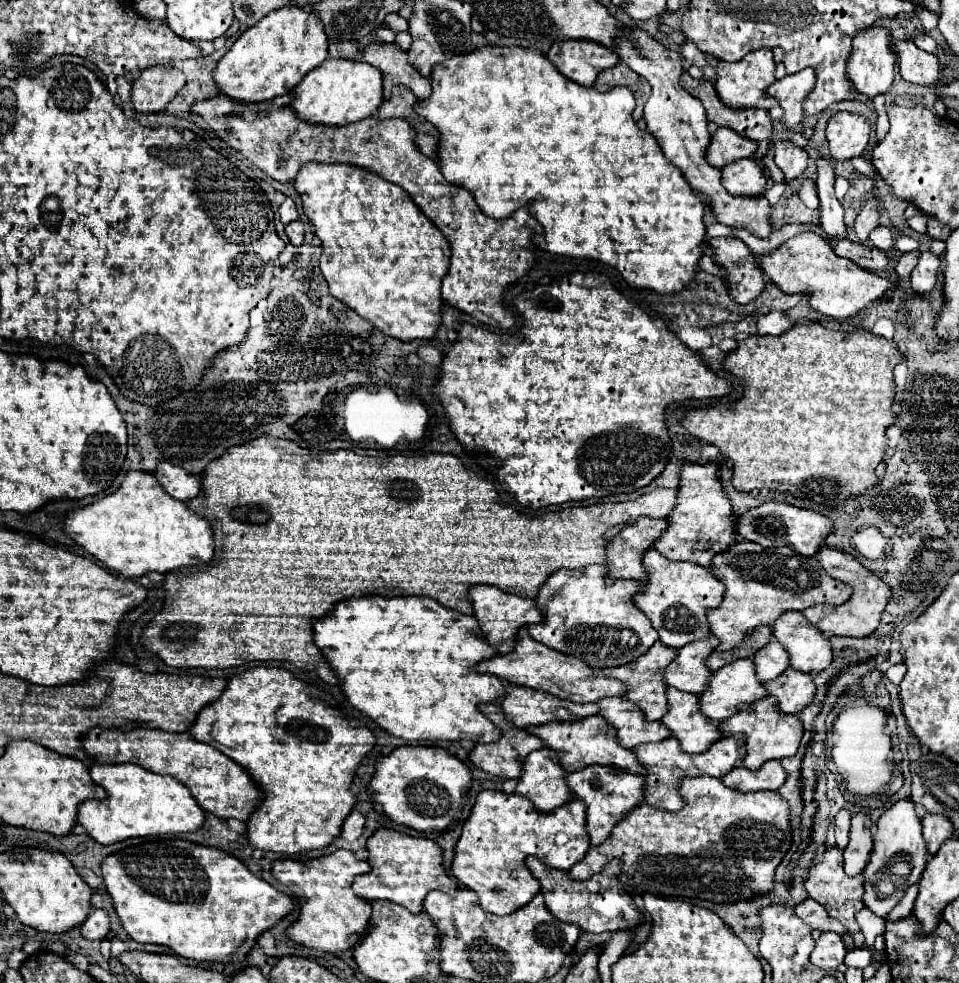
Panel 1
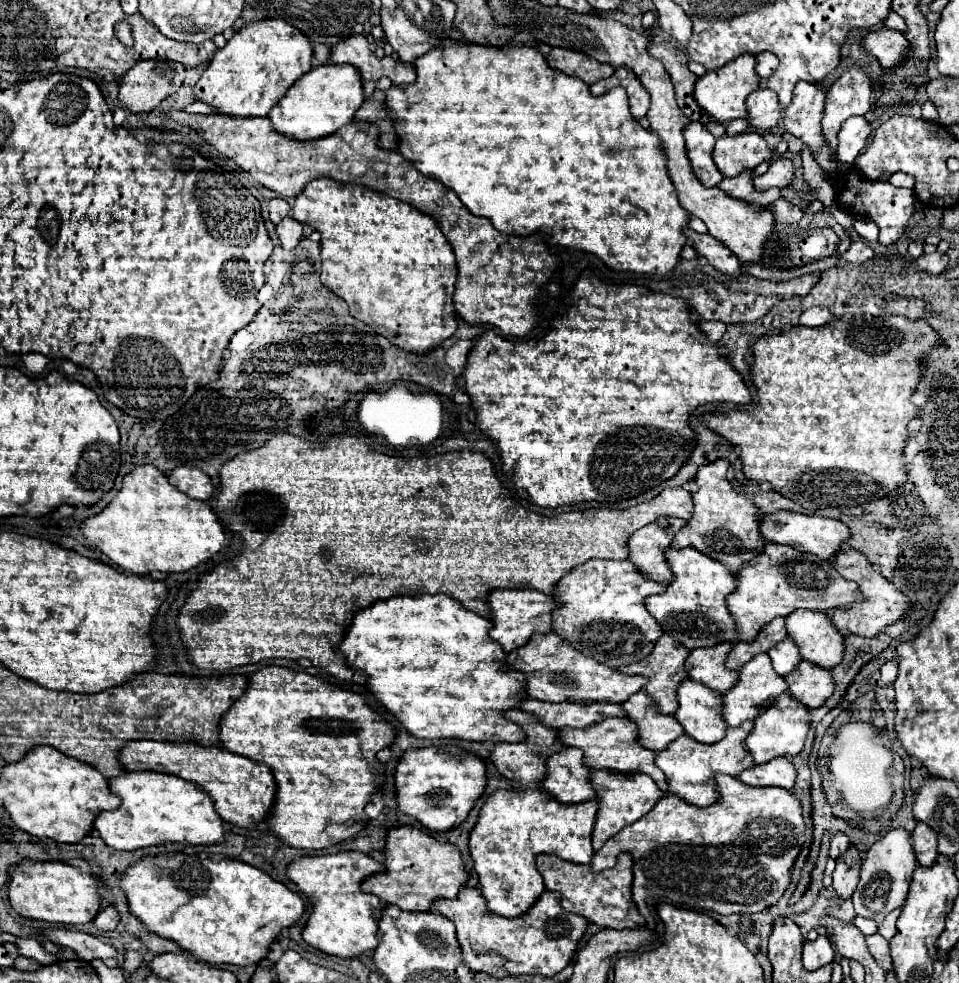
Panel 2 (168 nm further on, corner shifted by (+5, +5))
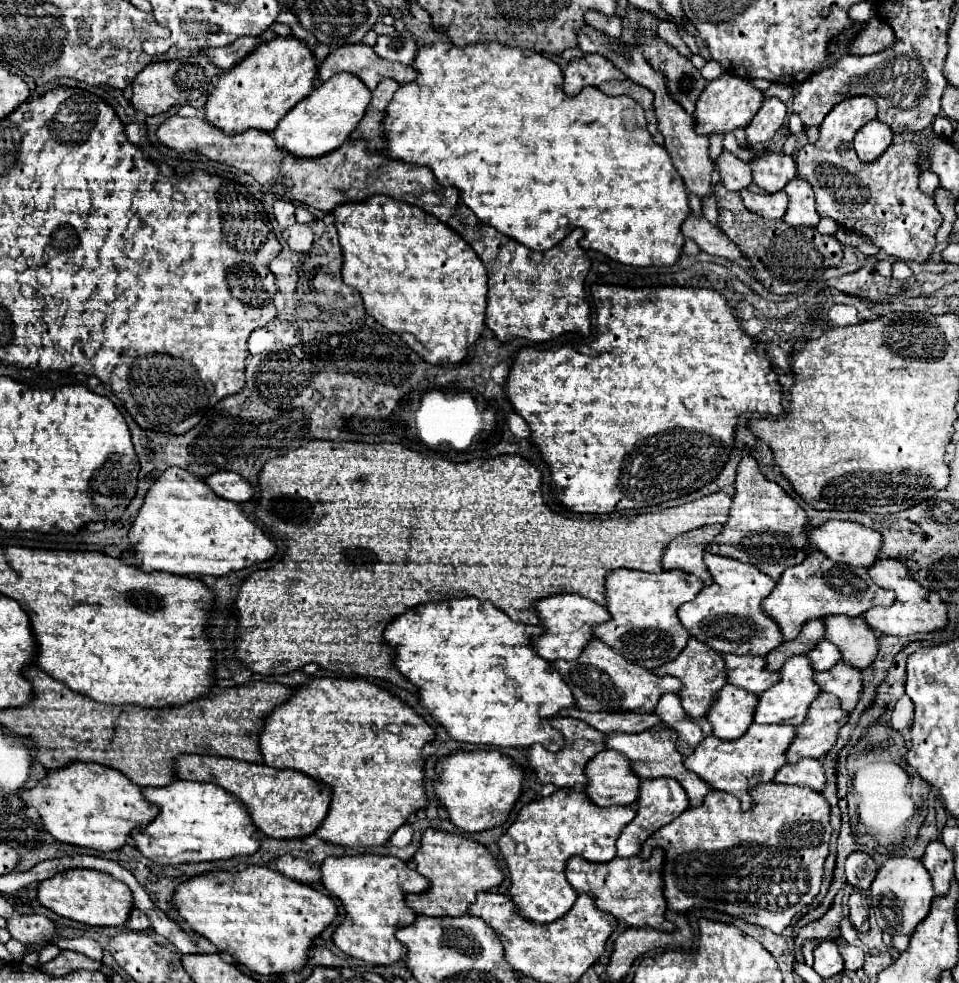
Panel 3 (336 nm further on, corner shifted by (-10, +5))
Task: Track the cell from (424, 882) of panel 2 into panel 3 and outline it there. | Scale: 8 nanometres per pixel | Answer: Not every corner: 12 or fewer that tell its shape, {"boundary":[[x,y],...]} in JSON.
{"boundary":[[427,829],[413,855],[417,915],[459,917],[503,881],[481,843]]}

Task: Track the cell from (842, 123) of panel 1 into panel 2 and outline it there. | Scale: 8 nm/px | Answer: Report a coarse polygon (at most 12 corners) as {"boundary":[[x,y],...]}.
{"boundary":[[864,117],[840,127],[838,161],[852,165],[872,129]]}

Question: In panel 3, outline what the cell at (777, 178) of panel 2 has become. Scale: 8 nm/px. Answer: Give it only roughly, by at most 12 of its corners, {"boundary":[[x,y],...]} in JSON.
{"boundary":[[797,177],[789,195],[785,223],[813,227],[819,221],[813,187]]}

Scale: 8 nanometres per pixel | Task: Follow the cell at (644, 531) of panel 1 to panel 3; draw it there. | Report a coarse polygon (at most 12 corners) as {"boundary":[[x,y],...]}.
{"boundary":[[721,527],[677,535],[661,555],[663,569],[681,569],[711,583],[703,549]]}

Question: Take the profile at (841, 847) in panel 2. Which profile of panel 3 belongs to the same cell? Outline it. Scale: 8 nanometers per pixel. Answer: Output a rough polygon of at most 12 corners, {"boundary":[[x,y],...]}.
{"boundary":[[853,851],[845,875],[853,887],[869,889],[877,863],[865,851]]}

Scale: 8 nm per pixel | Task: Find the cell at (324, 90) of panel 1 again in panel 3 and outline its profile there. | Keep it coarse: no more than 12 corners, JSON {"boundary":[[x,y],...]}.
{"boundary":[[353,73],[323,81],[273,131],[297,157],[341,147],[371,103]]}

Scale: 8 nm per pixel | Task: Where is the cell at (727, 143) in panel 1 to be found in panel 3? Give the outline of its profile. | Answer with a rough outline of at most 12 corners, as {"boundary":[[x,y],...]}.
{"boundary":[[763,149],[749,159],[753,183],[777,193],[795,179],[795,161]]}

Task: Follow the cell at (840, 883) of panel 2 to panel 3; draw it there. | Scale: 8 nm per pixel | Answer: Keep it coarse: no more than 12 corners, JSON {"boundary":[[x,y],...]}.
{"boundary":[[855,889],[849,897],[849,921],[867,931],[867,891]]}

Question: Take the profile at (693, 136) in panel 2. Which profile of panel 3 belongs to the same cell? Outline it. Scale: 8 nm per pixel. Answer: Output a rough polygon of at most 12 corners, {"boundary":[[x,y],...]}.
{"boundary":[[723,149],[715,161],[719,183],[741,191],[751,183],[751,167]]}

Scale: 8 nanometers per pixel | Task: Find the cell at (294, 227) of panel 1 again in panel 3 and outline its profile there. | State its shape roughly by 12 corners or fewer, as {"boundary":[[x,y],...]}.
{"boundary":[[291,225],[283,239],[293,251],[309,251],[313,231],[309,225]]}

